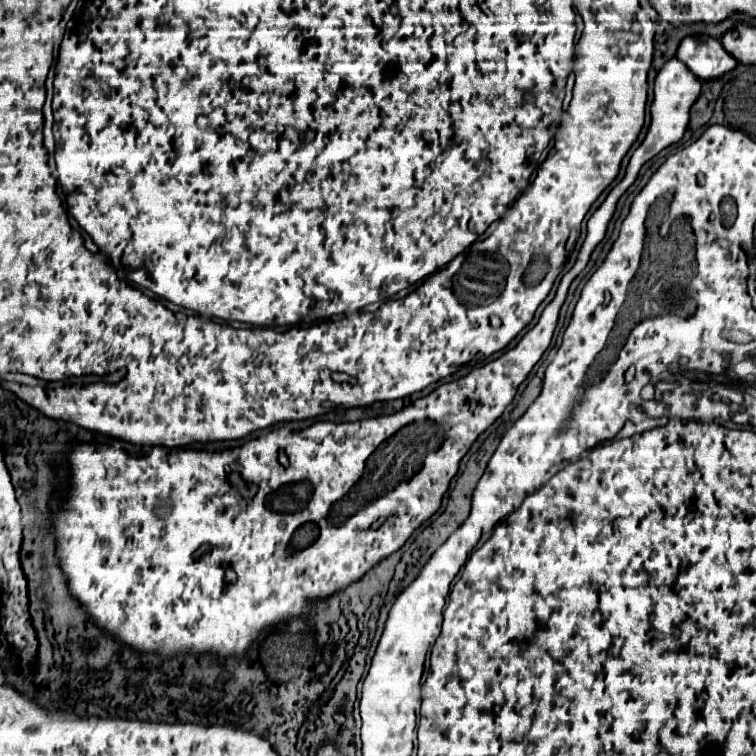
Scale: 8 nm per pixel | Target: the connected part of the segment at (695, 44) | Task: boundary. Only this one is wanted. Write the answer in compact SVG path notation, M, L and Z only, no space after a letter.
M685 38L677 50L677 58L691 70L697 80L719 80L735 70L737 62L715 38Z

